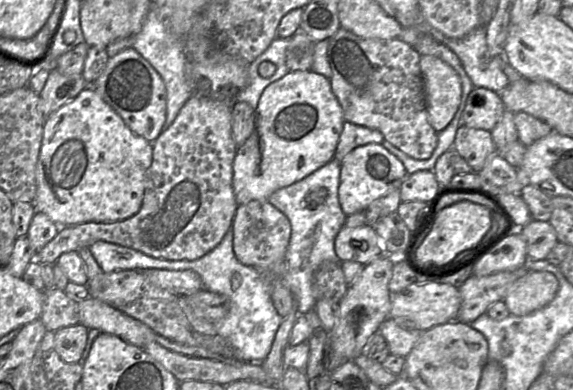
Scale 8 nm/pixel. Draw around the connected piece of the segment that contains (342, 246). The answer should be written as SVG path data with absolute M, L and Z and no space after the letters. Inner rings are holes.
M367 224L356 228L344 225L335 238L334 249L340 262L353 261L361 265L385 254L380 238Z

